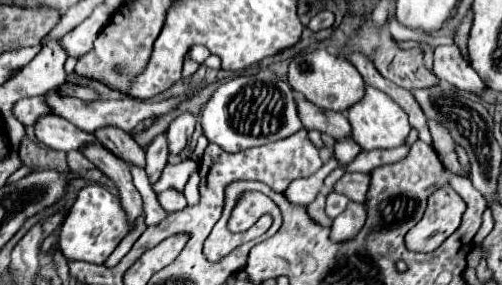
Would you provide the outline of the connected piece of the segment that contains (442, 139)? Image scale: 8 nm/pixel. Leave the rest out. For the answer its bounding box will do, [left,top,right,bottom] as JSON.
[427,120,469,176]

